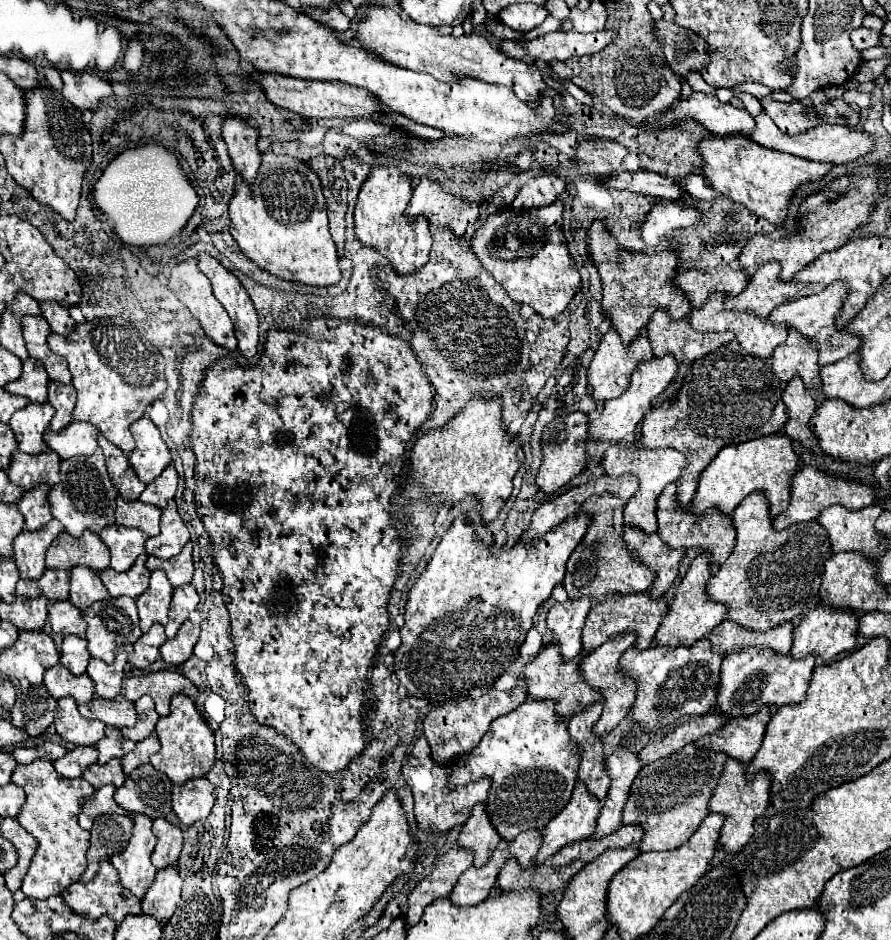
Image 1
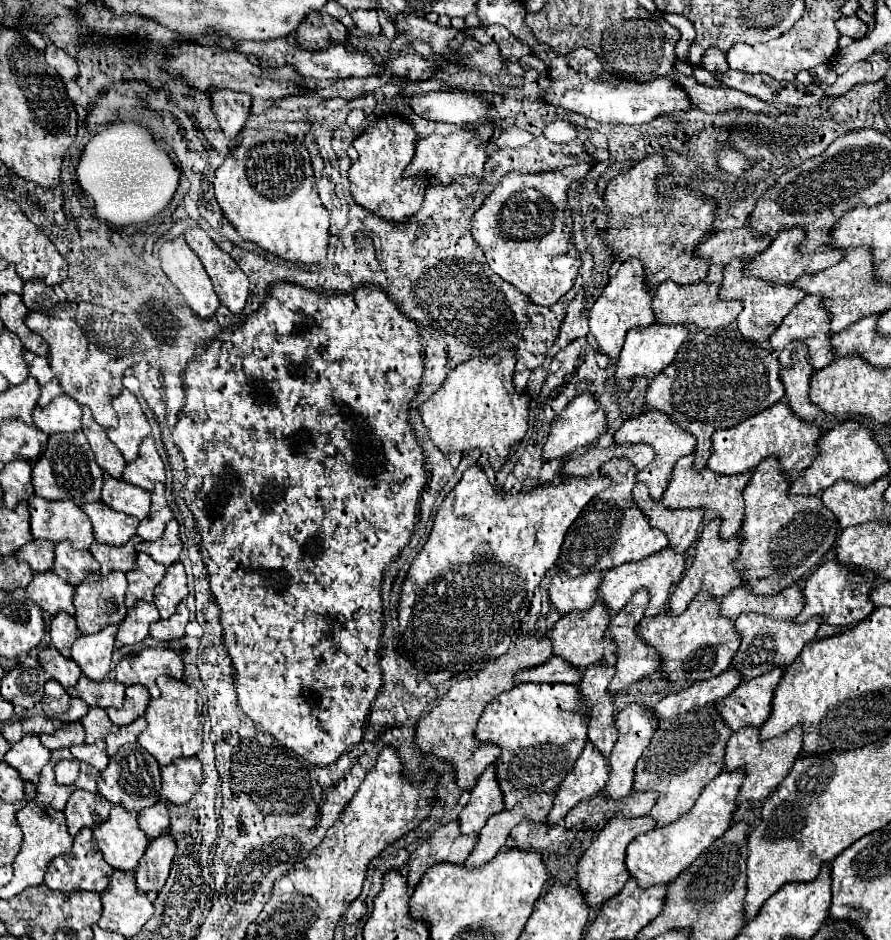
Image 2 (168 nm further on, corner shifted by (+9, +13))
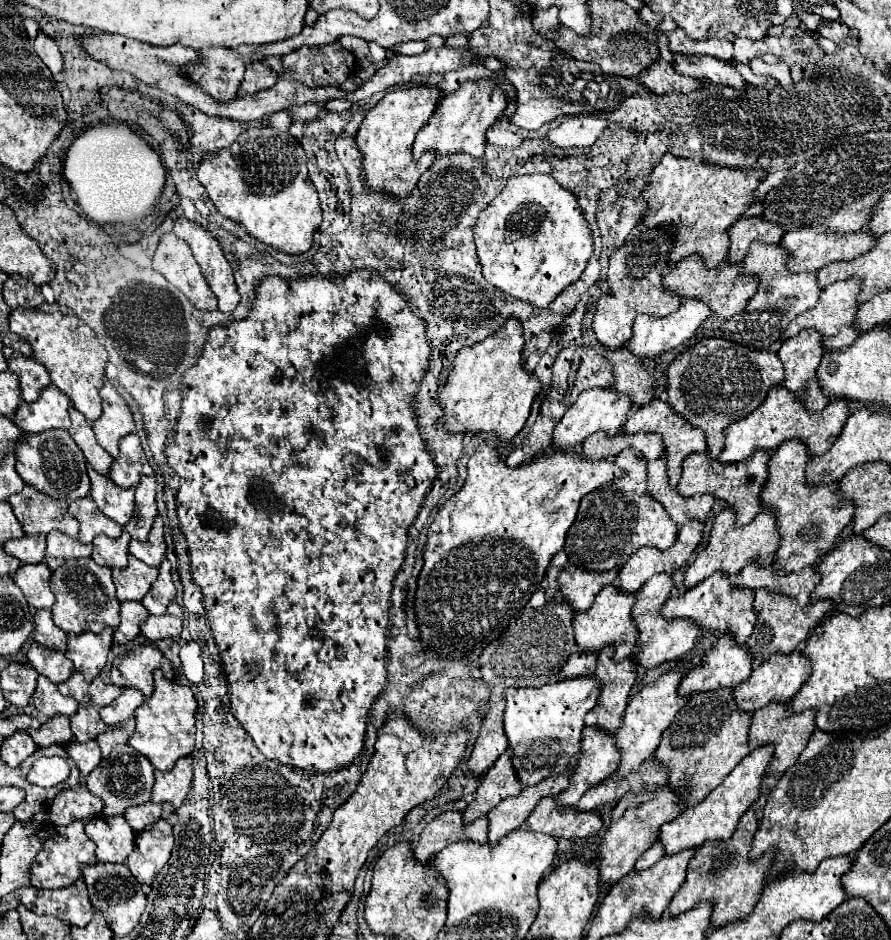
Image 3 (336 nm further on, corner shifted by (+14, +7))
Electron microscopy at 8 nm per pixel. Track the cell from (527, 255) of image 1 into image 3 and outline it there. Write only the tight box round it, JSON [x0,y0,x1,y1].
[474,174,594,308]

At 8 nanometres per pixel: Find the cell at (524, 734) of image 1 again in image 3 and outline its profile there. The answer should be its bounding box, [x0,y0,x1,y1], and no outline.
[504,676,602,788]

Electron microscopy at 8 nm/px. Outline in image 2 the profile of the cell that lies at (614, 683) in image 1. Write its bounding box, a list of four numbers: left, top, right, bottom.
[607,590,659,694]

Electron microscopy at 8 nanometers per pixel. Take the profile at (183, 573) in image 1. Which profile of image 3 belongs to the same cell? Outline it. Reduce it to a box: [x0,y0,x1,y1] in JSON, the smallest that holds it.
[128,516,166,566]

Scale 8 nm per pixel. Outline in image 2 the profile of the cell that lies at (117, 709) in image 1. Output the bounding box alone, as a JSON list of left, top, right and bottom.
[67,676,125,708]

